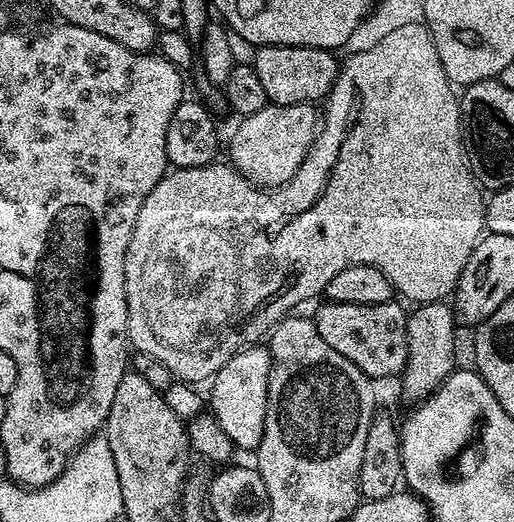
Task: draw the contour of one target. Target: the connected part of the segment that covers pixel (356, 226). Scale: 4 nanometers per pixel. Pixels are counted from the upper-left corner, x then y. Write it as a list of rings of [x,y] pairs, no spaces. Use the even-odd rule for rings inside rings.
[[[424,23],[402,26],[399,30],[394,30],[388,34],[377,46],[371,50],[363,50],[345,56],[339,64],[339,71],[335,82],[331,86],[328,96],[323,101],[323,119],[319,124],[319,131],[316,133],[313,145],[309,148],[309,153],[303,158],[303,162],[299,166],[299,170],[283,185],[282,188],[274,188],[266,190],[256,186],[241,186],[245,188],[237,188],[239,185],[239,177],[237,169],[228,162],[214,162],[205,164],[202,168],[173,168],[166,171],[165,176],[155,186],[155,190],[151,190],[151,194],[147,194],[147,198],[143,202],[143,206],[139,210],[139,218],[135,218],[135,230],[131,234],[131,242],[127,246],[127,258],[125,259],[125,293],[127,294],[127,314],[129,315],[129,342],[137,352],[143,354],[151,354],[151,358],[155,358],[161,365],[166,368],[178,381],[181,382],[198,382],[197,380],[208,381],[223,366],[223,362],[227,362],[227,358],[231,358],[240,348],[248,348],[256,345],[257,340],[266,335],[272,329],[273,325],[279,320],[285,319],[294,310],[300,306],[304,300],[316,301],[318,297],[324,293],[327,282],[331,282],[331,278],[335,278],[335,274],[339,274],[339,270],[347,270],[347,266],[375,266],[387,279],[393,283],[394,289],[398,293],[401,292],[407,299],[413,300],[417,304],[432,304],[434,302],[444,301],[446,298],[452,297],[454,290],[459,282],[459,274],[463,274],[463,266],[467,266],[467,258],[471,258],[471,254],[475,250],[475,246],[481,241],[483,233],[486,231],[485,226],[485,204],[483,203],[482,189],[473,178],[472,172],[469,171],[469,161],[465,150],[465,141],[461,134],[461,105],[459,103],[458,93],[455,91],[454,85],[449,83],[447,74],[443,70],[443,62],[439,62],[439,54],[435,50],[435,42],[431,38],[429,29]]]

